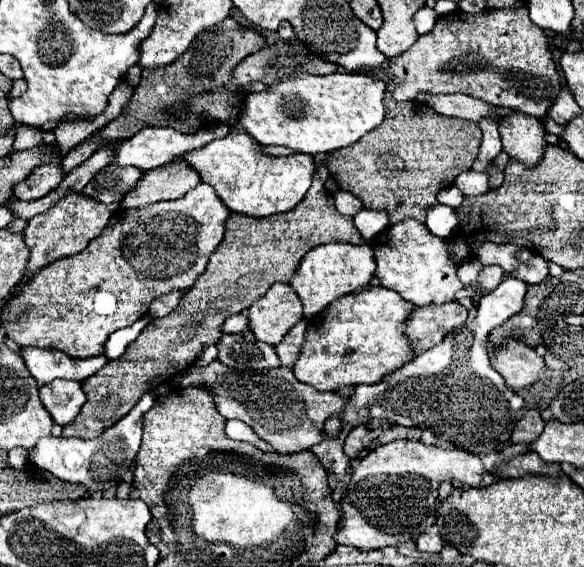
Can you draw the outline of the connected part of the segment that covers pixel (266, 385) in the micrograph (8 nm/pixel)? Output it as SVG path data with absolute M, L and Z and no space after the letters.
M214 360L212 364L208 364L206 368L190 368L184 374L176 376L176 384L178 386L202 386L206 390L212 392L214 402L218 412L226 418L226 420L242 420L246 422L262 440L270 442L274 446L276 452L280 454L292 454L292 452L300 452L300 450L308 450L314 442L318 444L318 440L322 440L324 436L324 422L328 416L344 416L350 424L358 426L370 420L370 416L366 416L366 408L356 408L356 410L346 410L346 398L342 398L336 392L320 392L308 384L302 384L300 380L296 380L292 368L272 368L272 370L262 370L262 372L236 372L226 368L222 362Z

